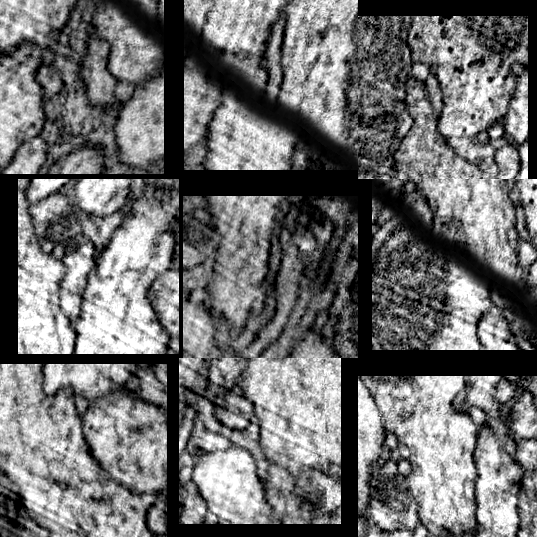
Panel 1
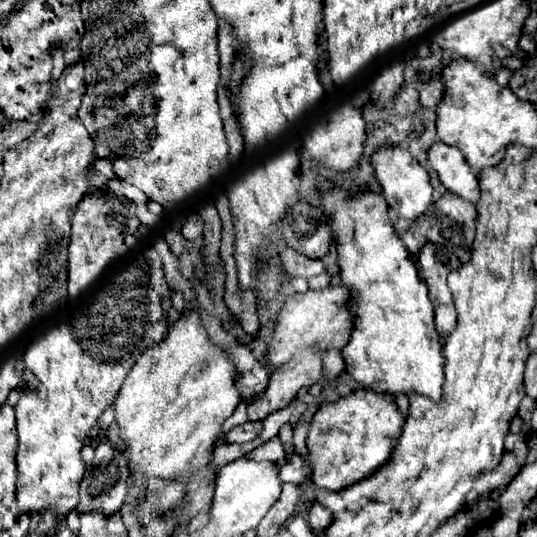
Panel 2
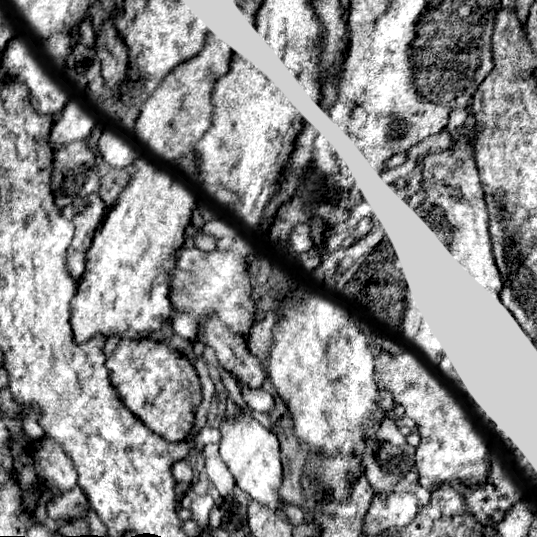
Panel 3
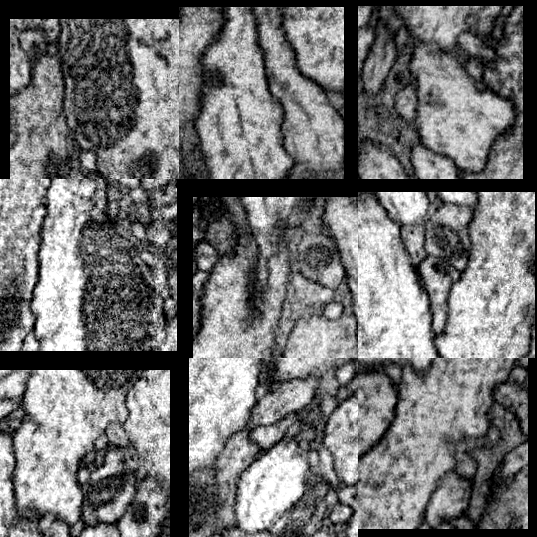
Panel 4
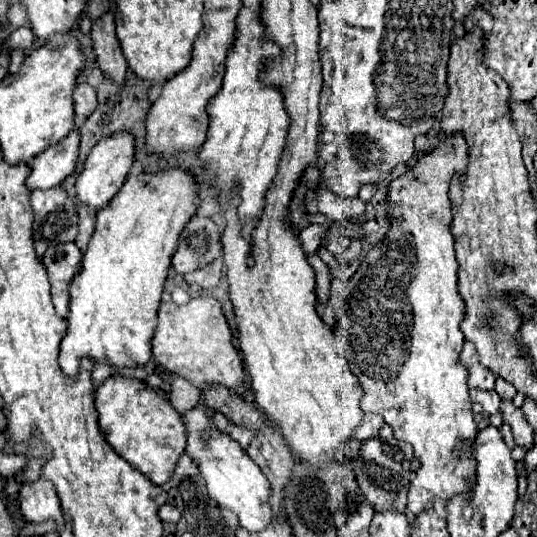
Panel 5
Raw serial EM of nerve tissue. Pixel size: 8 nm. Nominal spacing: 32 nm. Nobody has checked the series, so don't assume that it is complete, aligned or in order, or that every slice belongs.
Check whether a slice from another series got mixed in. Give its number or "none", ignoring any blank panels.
none

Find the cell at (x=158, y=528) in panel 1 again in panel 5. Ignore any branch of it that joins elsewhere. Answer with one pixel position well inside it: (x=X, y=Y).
(x=169, y=514)

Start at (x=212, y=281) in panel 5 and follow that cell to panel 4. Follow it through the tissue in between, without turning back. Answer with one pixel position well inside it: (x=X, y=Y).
(x=307, y=292)

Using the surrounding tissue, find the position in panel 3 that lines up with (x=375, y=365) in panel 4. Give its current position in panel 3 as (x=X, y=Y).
(x=132, y=329)

